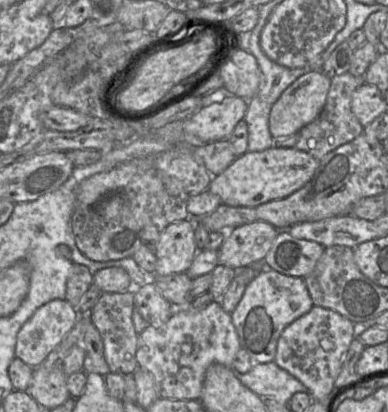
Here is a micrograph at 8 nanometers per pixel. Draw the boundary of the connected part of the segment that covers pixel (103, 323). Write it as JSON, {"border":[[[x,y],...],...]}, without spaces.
{"border":[[[133,289],[124,293],[102,293],[88,317],[99,332],[104,346],[104,357],[110,372],[120,375],[134,373],[138,366],[136,350],[138,334],[134,329],[132,314],[134,310]]]}

